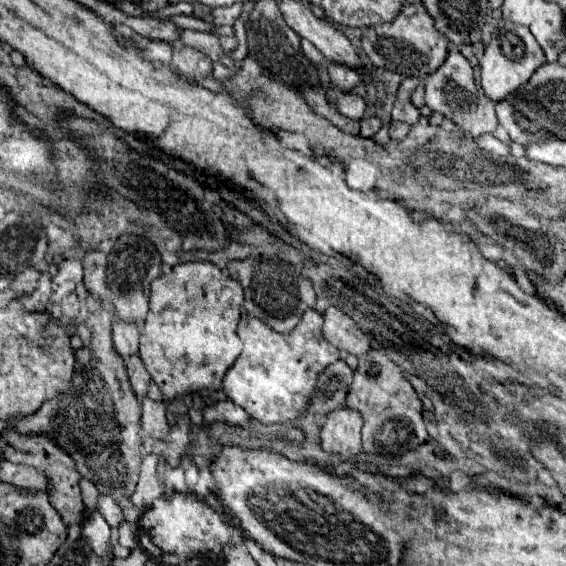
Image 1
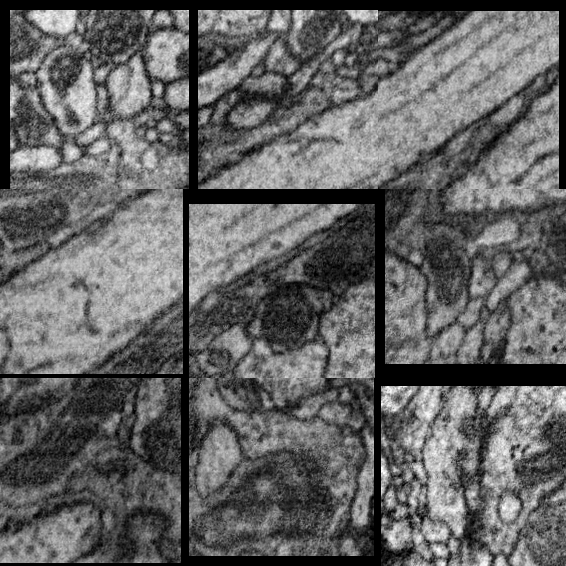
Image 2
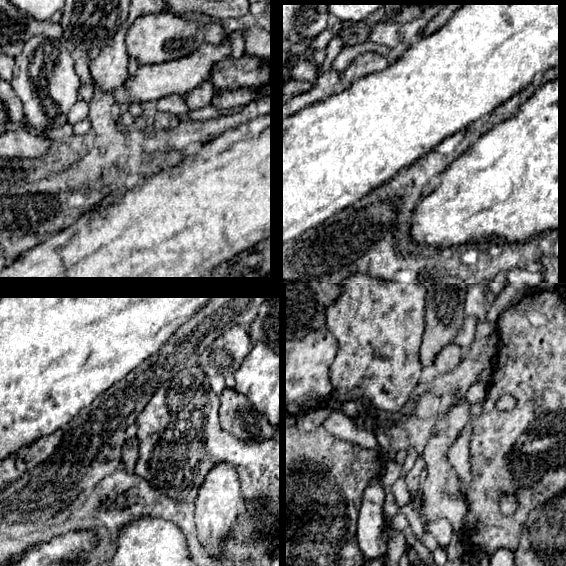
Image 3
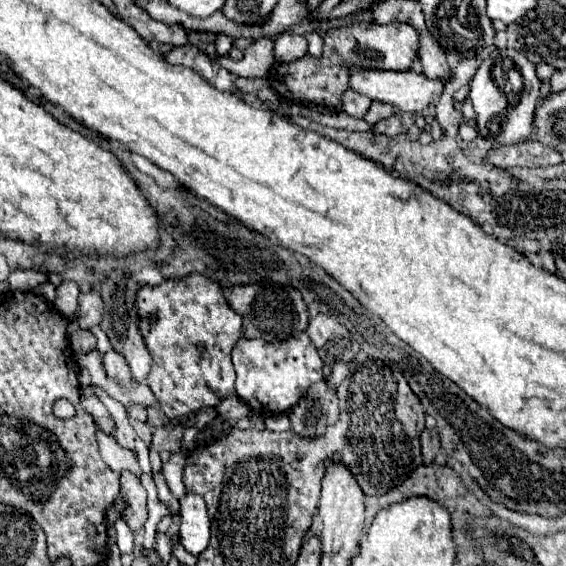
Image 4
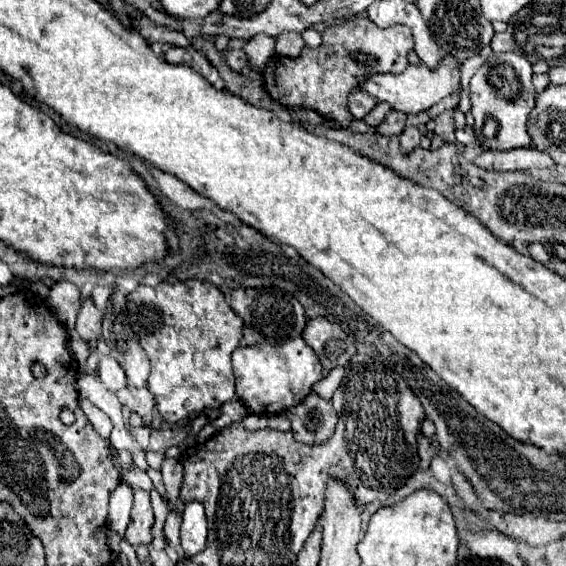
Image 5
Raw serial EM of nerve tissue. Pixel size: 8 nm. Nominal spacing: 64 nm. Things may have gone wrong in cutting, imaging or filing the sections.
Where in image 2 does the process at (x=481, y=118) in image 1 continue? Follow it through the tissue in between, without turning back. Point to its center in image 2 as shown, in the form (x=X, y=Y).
(x=128, y=88)

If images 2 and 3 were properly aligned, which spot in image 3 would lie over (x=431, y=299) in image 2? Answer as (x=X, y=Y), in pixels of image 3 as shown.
(x=426, y=312)

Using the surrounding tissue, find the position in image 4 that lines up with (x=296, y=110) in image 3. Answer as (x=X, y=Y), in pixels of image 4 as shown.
(x=260, y=105)

